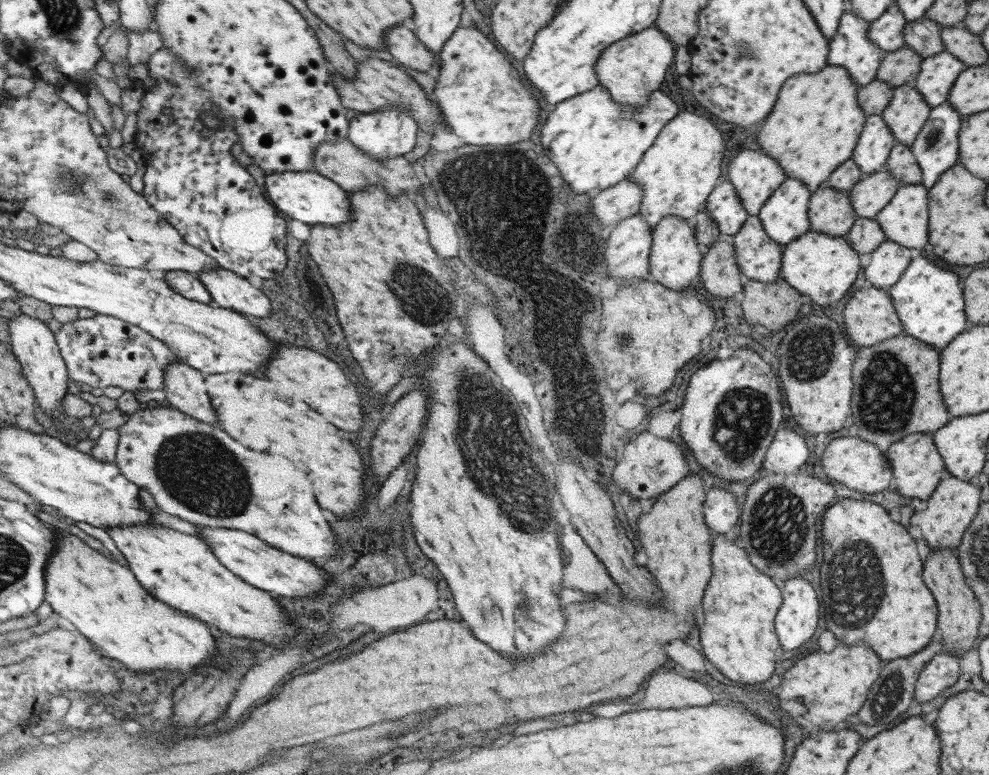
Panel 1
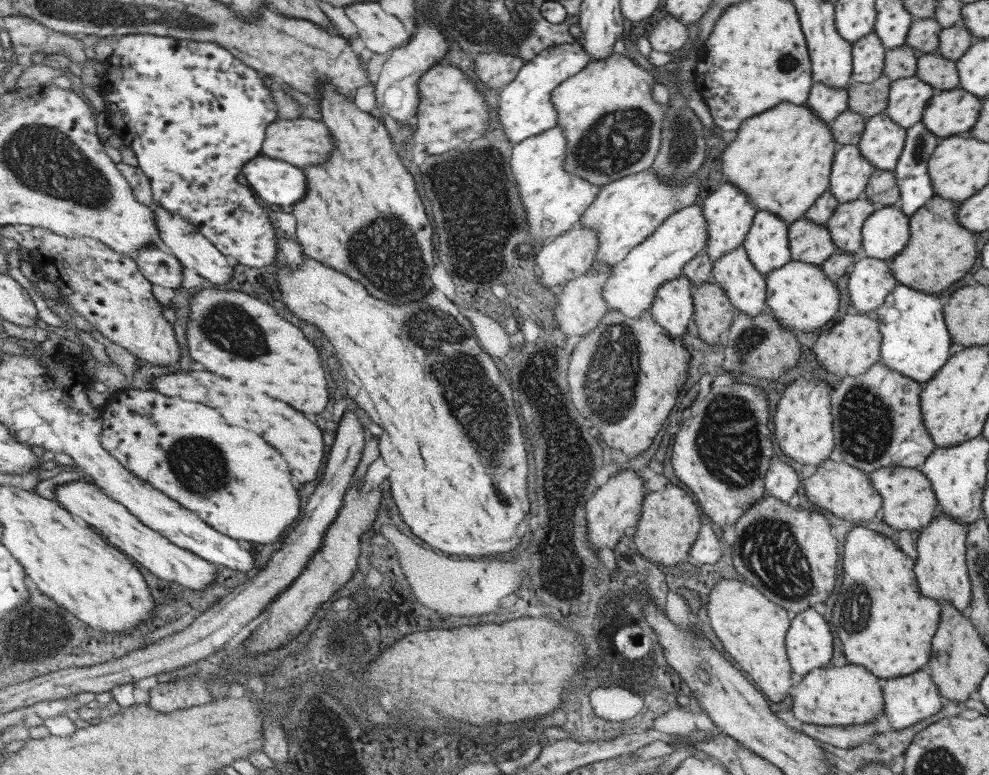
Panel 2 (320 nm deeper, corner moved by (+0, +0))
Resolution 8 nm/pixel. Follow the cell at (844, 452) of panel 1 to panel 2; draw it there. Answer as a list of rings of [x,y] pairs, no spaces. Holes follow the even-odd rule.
[[[824,460],[814,474],[805,478],[803,490],[809,504],[820,508],[819,512],[831,513],[843,521],[853,522],[854,526],[863,526],[863,522],[869,522],[881,508],[881,497],[871,486],[867,473],[843,461]]]

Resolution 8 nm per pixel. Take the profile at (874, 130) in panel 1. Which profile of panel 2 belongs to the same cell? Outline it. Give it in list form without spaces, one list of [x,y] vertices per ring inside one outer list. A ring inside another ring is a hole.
[[[857,145],[839,146],[833,155],[828,191],[838,204],[862,196],[874,168],[863,159]]]

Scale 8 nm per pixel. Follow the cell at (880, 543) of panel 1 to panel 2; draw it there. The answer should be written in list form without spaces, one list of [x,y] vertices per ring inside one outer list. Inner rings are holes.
[[[855,525],[845,534],[843,544],[843,580],[837,590],[837,612],[835,606],[831,610],[831,626],[835,629],[843,648],[843,656],[847,663],[862,665],[863,668],[877,678],[892,679],[899,676],[913,674],[925,669],[929,660],[929,642],[937,630],[940,619],[940,603],[929,600],[917,588],[916,578],[913,574],[912,561],[900,551],[893,542],[881,534],[877,534]]]

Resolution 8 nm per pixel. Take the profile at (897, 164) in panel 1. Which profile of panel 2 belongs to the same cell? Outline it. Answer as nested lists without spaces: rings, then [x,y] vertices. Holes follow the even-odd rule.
[[[874,169],[874,172],[870,174],[862,196],[877,208],[897,203],[899,191],[895,184],[893,172]]]

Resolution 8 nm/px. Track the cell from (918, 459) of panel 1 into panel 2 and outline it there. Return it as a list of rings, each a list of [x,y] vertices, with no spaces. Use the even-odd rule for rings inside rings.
[[[885,467],[867,474],[871,486],[881,497],[883,523],[895,531],[920,531],[931,523],[937,502],[927,477],[917,468]]]

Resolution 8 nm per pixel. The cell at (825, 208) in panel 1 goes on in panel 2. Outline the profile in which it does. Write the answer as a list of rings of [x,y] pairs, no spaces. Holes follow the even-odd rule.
[[[806,217],[788,225],[787,231],[790,260],[820,265],[836,252],[835,245],[823,224],[815,224]]]

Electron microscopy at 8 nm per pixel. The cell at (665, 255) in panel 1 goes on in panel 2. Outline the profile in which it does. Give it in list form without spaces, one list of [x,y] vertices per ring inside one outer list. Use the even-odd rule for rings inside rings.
[[[683,274],[662,286],[649,312],[671,337],[682,338],[695,312],[693,299],[693,280]]]

